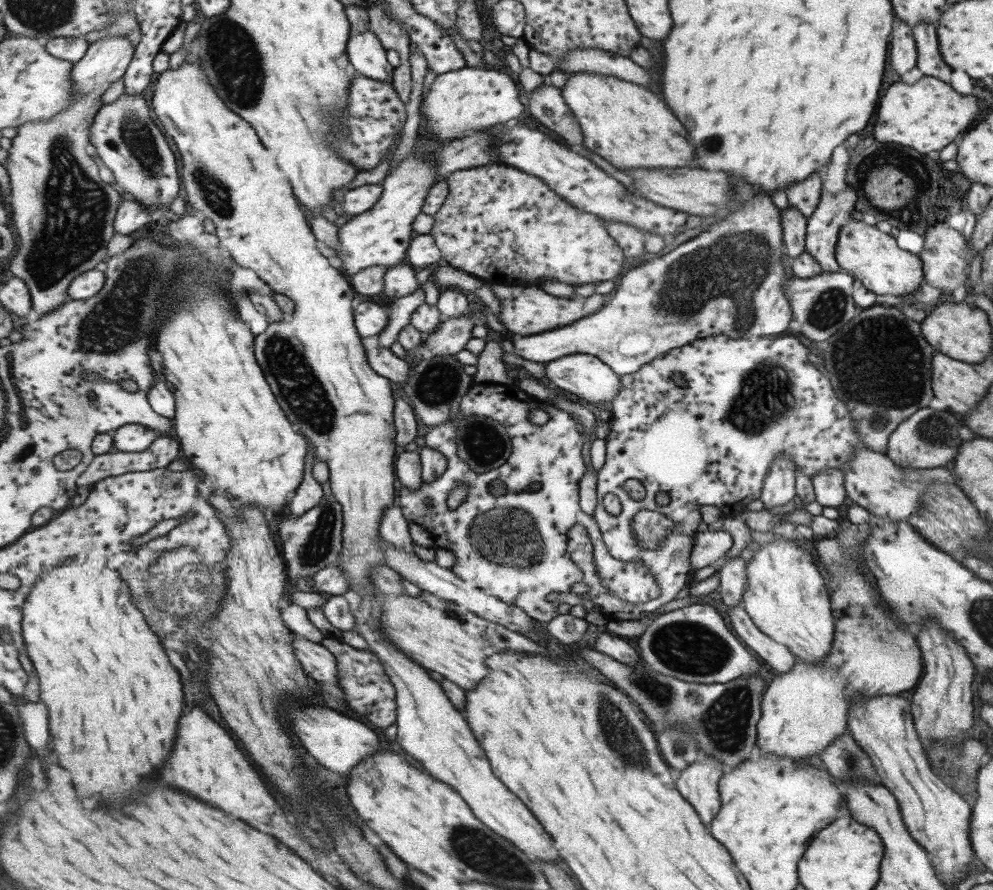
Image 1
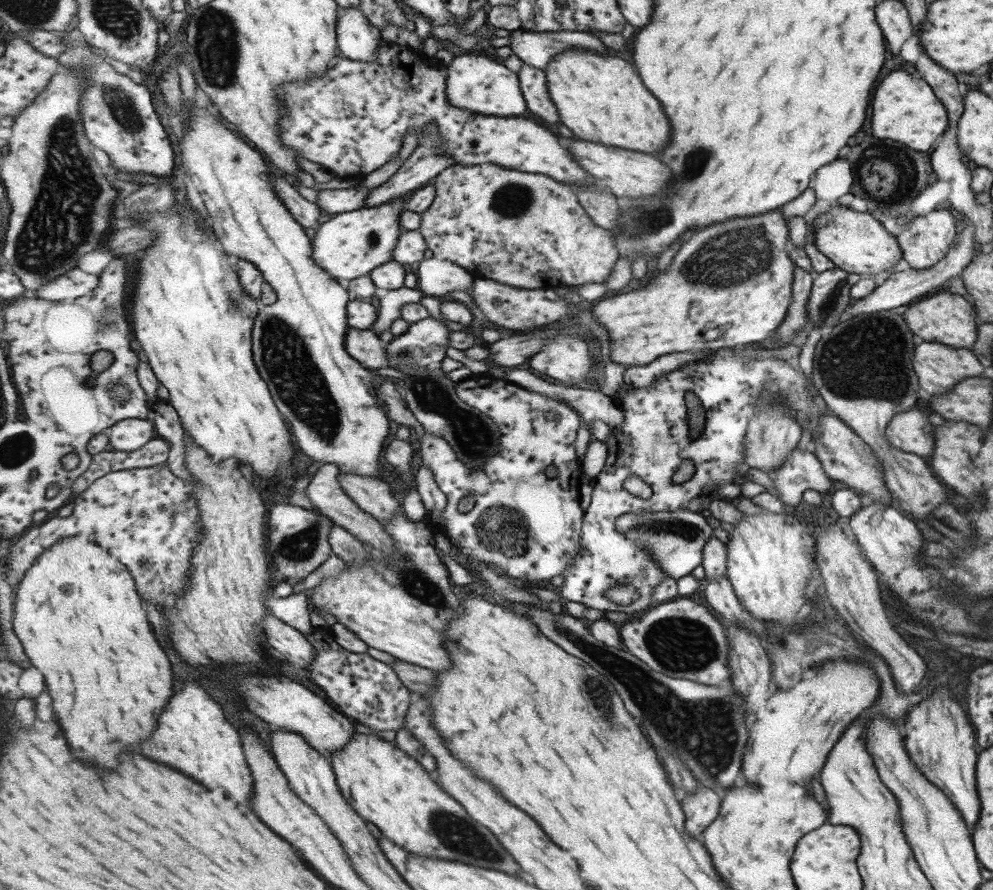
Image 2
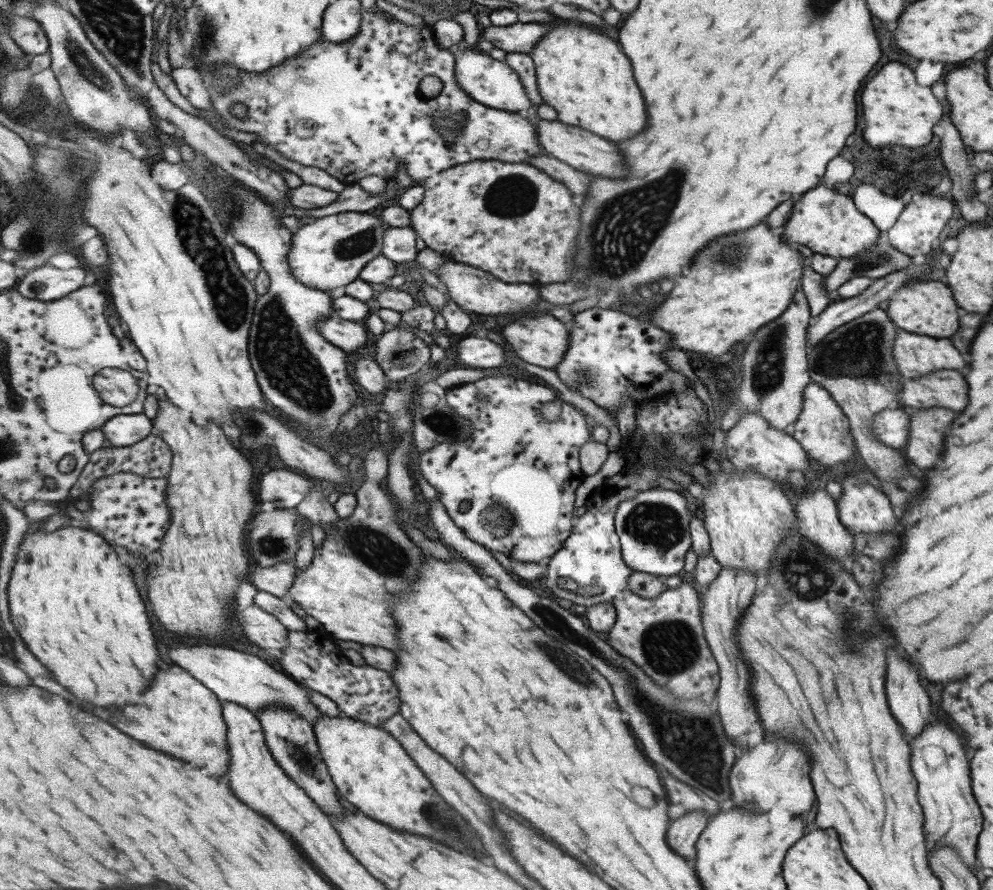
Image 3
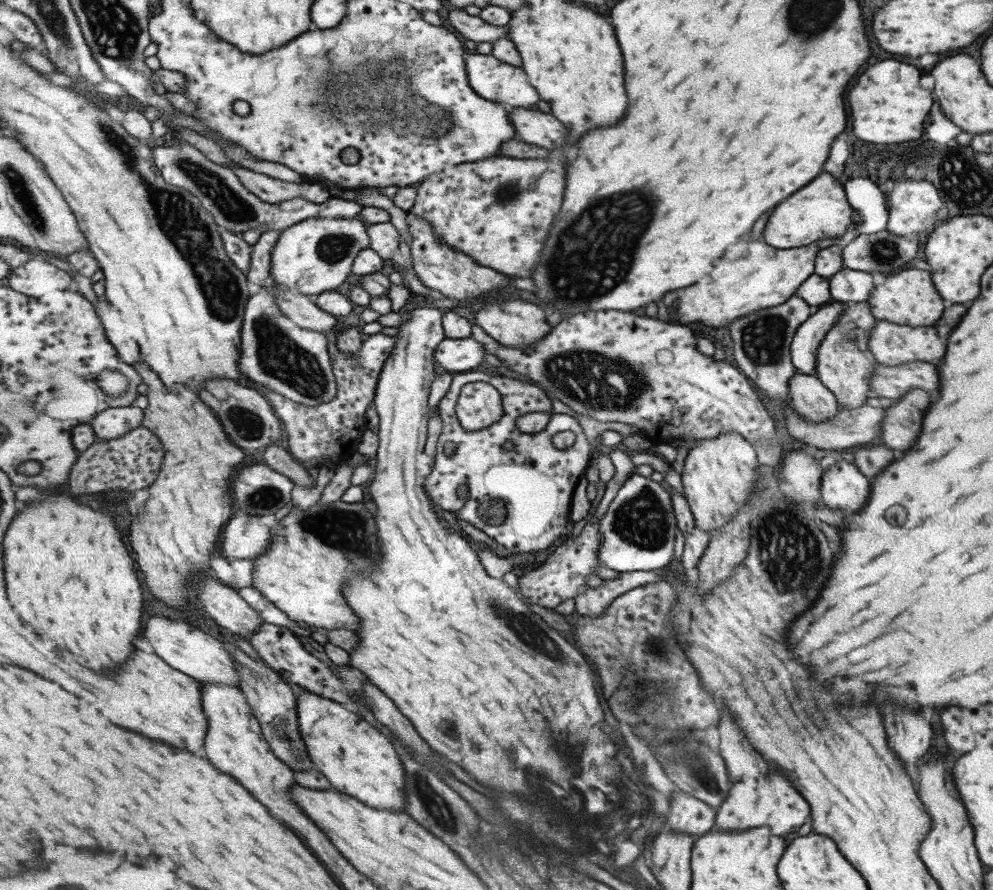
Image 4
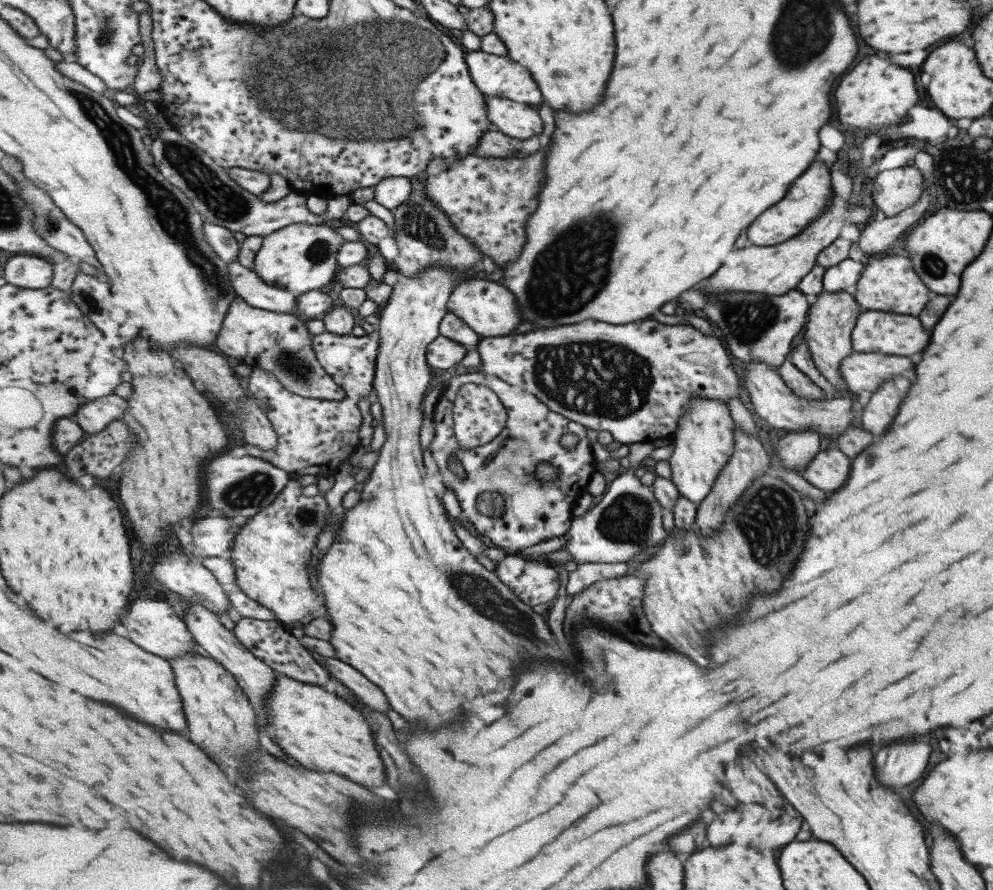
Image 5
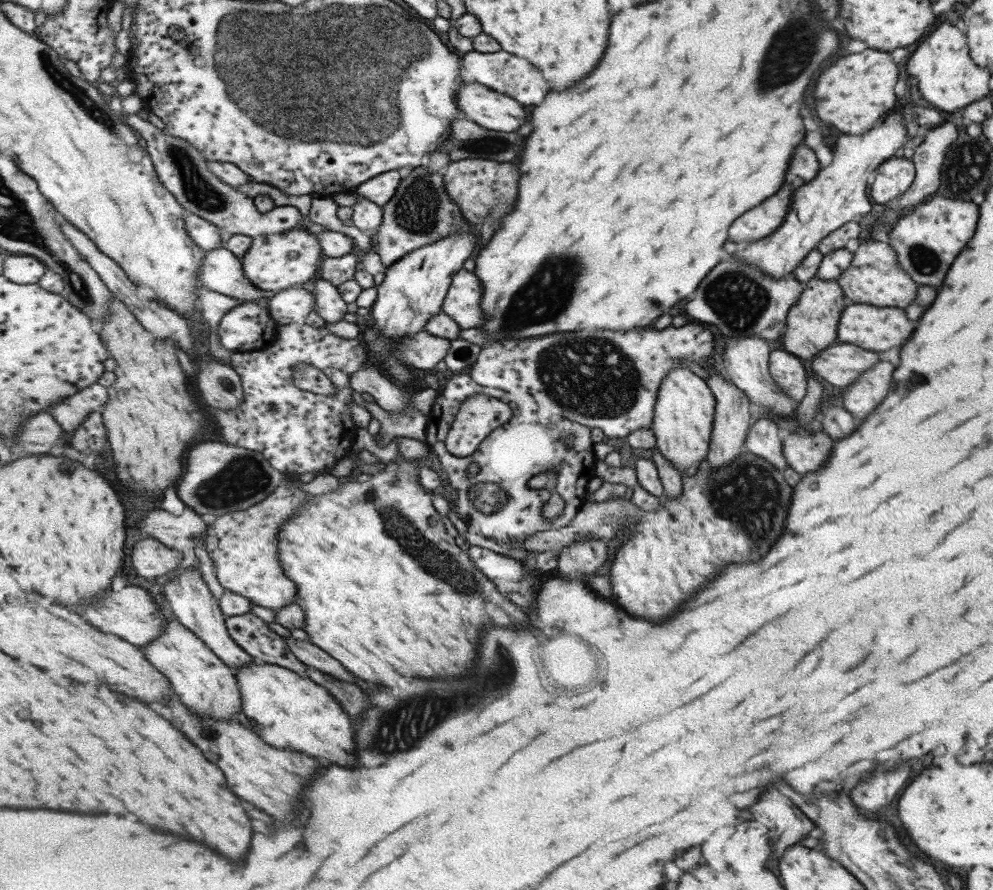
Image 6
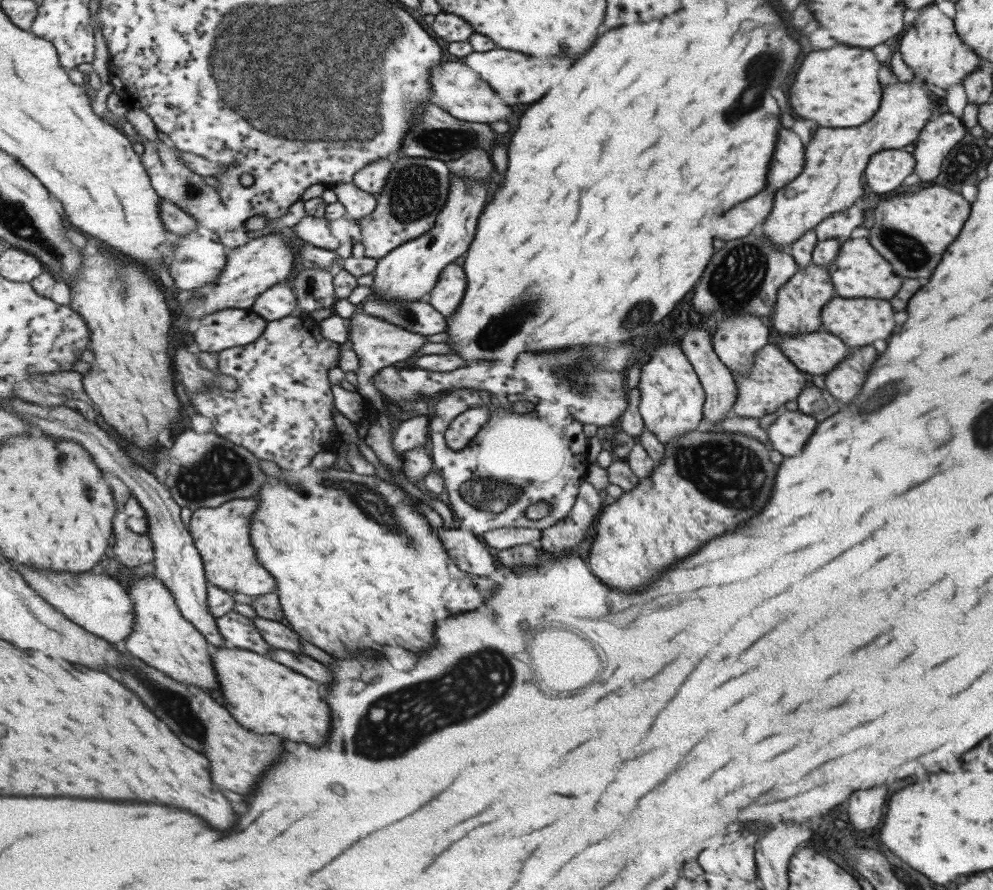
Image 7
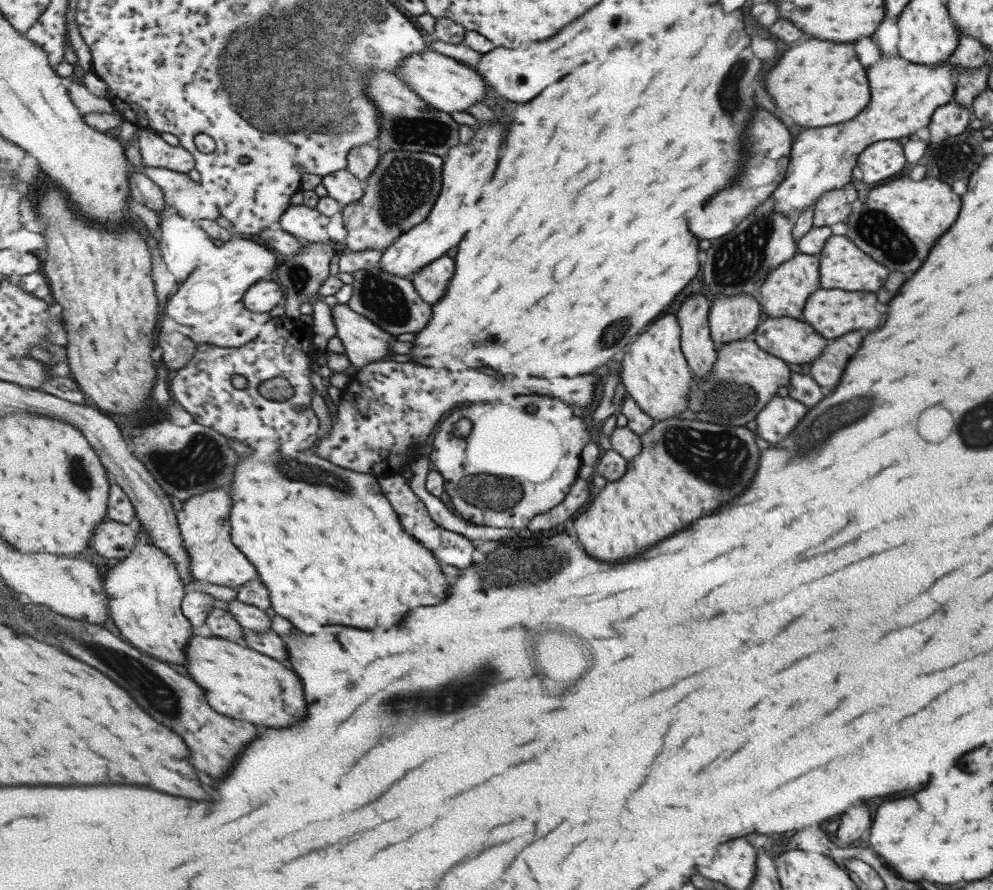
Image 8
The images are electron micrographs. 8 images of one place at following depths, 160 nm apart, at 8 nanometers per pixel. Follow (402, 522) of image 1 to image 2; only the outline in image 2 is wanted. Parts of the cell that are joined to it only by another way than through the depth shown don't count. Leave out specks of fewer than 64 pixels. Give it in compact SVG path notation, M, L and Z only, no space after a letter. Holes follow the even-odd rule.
M355 473L338 474L345 492L368 513L379 519L383 526L395 519L401 504L395 500L391 488L383 479L361 476Z

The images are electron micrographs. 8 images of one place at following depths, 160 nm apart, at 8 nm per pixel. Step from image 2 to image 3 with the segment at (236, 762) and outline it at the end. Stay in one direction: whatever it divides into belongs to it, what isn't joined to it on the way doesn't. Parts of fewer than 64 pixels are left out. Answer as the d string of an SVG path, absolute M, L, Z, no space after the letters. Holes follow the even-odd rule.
M165 666L159 676L155 676L155 684L147 690L145 708L139 714L139 722L145 724L131 724L131 722L115 722L115 716L109 718L111 724L123 728L129 736L145 742L147 746L173 754L181 760L193 762L201 768L211 772L211 776L225 776L230 770L230 745L229 728L224 715L222 701L207 685L197 680L187 669L182 666Z

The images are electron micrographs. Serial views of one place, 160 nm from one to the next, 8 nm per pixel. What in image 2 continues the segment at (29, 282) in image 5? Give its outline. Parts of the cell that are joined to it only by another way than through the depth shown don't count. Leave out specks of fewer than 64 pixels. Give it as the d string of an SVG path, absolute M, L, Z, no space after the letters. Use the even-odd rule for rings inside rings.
M77 267L63 276L54 278L50 283L45 283L37 292L31 292L30 295L49 301L72 302L93 292L99 281L100 275L83 272Z

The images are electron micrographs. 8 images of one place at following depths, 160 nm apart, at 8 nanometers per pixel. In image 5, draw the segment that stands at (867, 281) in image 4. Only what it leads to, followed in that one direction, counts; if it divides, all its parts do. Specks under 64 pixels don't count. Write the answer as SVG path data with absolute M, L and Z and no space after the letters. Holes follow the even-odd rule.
M849 257L840 260L828 269L824 269L822 276L822 290L827 292L843 291L851 296L855 292L855 285L862 269L861 263Z

